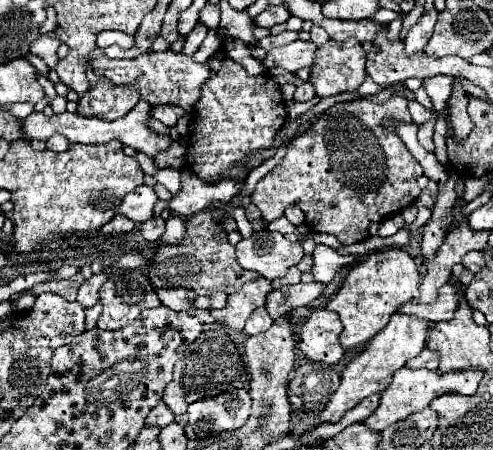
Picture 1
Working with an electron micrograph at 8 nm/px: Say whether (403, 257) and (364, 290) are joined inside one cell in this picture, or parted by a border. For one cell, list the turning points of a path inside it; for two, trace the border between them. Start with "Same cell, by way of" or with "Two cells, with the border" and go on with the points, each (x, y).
Same cell, by way of (382, 288)

